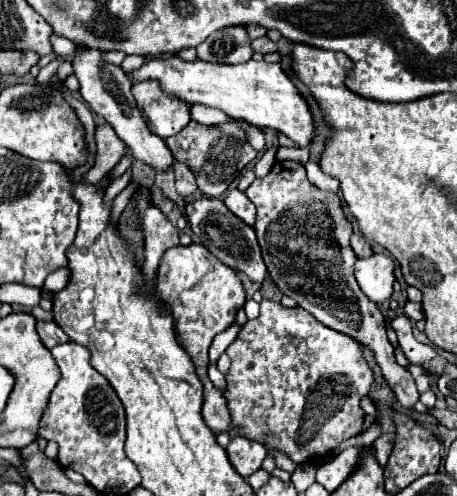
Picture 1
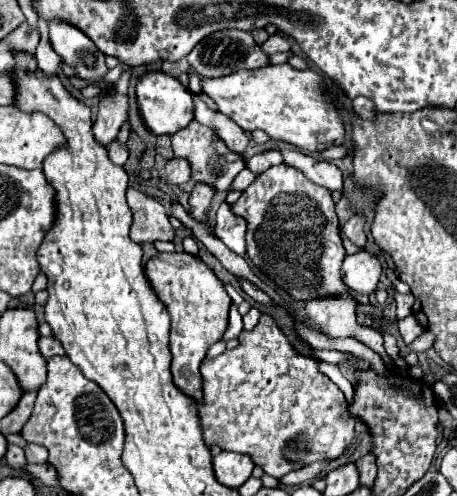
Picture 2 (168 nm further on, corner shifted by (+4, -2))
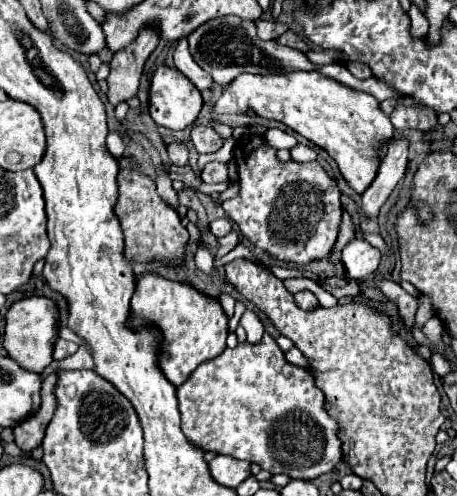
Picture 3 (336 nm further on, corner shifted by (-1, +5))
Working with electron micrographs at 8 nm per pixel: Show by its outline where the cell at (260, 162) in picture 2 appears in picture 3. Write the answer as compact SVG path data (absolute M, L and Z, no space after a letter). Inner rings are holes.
M300 143L296 147L292 147L290 153L292 153L294 161L312 161L312 159L316 159L316 151L306 147L306 145L300 145Z

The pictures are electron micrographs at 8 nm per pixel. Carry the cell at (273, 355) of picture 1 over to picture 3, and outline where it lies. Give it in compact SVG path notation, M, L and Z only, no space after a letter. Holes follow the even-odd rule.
M264 333L262 341L260 343L240 343L236 349L224 349L218 357L214 359L208 359L204 361L192 375L190 379L178 387L178 403L180 403L180 411L182 411L182 431L184 435L198 447L202 447L204 451L216 451L216 453L222 453L222 455L232 455L232 457L238 457L238 459L246 459L250 463L258 463L262 469L270 471L270 473L286 473L294 479L316 479L320 477L322 473L328 473L330 469L336 467L336 463L342 459L342 441L338 437L338 423L326 413L324 409L324 393L322 389L316 387L316 381L314 381L314 373L304 369L304 367L296 367L292 363L286 361L284 357L284 351L278 347L276 339L270 335L270 333Z

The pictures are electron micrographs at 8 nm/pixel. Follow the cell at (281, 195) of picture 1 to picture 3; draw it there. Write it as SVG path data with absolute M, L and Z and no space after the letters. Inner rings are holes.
M244 135L236 141L234 159L238 163L240 193L222 203L226 215L238 225L240 233L278 261L310 265L326 257L338 237L340 227L340 191L336 181L318 161L278 161L276 149L266 143L256 145L256 135Z

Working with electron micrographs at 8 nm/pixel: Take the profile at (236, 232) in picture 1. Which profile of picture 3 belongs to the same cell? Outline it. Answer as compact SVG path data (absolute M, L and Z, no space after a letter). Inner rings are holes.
M218 161L208 163L208 165L204 167L204 171L202 171L200 177L202 177L204 183L224 183L224 181L228 181L226 163L218 163Z

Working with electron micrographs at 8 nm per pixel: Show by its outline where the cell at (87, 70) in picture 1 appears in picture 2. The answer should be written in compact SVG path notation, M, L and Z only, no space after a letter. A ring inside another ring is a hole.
M51 20L49 40L53 50L77 72L77 76L93 80L95 76L105 76L105 54L77 26L61 20Z

